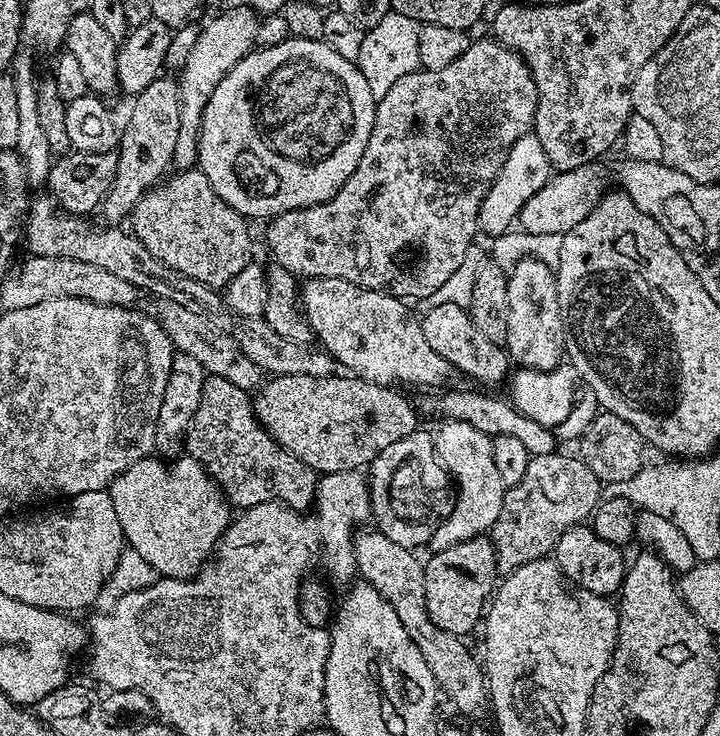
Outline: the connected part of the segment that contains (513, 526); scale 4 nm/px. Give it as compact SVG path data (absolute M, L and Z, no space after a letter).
M555 451L531 457L522 478L505 491L502 510L490 529L490 539L496 551L496 567L501 573L513 572L518 566L531 560L545 559L555 549L560 535L574 524L585 523L596 509L596 505L600 503L602 481L584 465L583 459L575 455L574 457L560 455L559 451Z

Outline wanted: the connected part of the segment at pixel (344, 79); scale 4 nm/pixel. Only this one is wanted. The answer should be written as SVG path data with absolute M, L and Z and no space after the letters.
M297 36L283 39L277 44L268 44L265 48L257 47L244 55L242 62L238 62L238 66L234 66L234 70L230 70L230 74L226 74L226 78L222 78L218 86L214 86L214 94L210 94L210 102L206 102L206 110L200 123L199 171L206 174L210 186L214 186L216 193L245 218L271 218L282 212L289 212L295 208L309 208L311 204L321 204L323 200L330 199L343 186L346 178L354 174L362 158L362 150L366 150L366 142L370 142L370 130L376 117L377 100L371 96L366 78L353 61L342 58L342 54L337 54L335 50L330 50L330 46L324 43L323 39L307 40Z

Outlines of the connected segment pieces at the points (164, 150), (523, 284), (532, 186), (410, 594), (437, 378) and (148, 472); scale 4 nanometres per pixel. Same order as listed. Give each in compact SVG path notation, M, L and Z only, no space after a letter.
M161 74L156 77L154 82L150 82L150 86L146 86L146 90L142 90L141 92L135 93L134 99L136 100L132 104L132 109L128 112L128 121L123 121L122 131L118 136L118 151L116 152L116 157L118 158L118 166L114 170L114 182L110 186L107 193L104 195L104 199L102 201L102 211L104 210L104 216L109 225L116 226L121 222L119 220L127 221L129 217L131 217L132 211L136 208L136 203L142 199L142 197L147 194L149 188L156 187L157 184L161 183L162 177L169 171L167 168L170 168L172 164L172 154L174 152L174 142L178 140L178 114L180 113L180 85L177 83L175 79L172 80L168 74Z
M533 258L518 261L507 273L509 284L509 329L506 351L513 365L533 368L536 374L548 374L561 367L565 359L564 323L558 306L558 286L555 271Z
M534 134L518 138L508 151L502 170L494 178L490 190L484 195L480 206L479 231L495 238L511 229L517 223L522 206L548 181L550 165L546 158L546 150L542 150L542 142Z
M375 530L357 531L352 538L352 553L356 559L356 571L363 579L368 581L394 611L402 626L406 626L406 634L422 650L422 658L426 666L434 674L439 691L444 692L452 699L453 704L460 712L472 716L480 707L486 704L486 681L479 659L472 657L470 649L464 645L461 637L442 630L430 618L426 610L426 586L424 585L424 566L418 559L417 553L406 546L398 546L398 542L390 542L386 534Z
M313 276L303 281L298 292L302 311L312 328L312 335L319 347L337 361L341 369L351 375L359 376L375 384L396 386L400 384L440 384L450 373L450 366L426 342L423 323L412 317L413 309L408 309L403 299L391 296L388 292L375 292L369 288L360 288L354 282L342 278Z
M186 454L169 463L170 466L165 464L163 459L154 456L140 459L112 480L108 493L127 545L154 566L157 575L167 579L189 579L215 551L217 541L231 523L232 512L215 480L192 456Z

